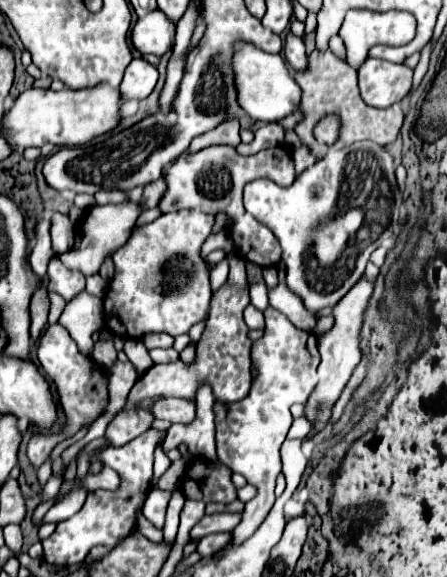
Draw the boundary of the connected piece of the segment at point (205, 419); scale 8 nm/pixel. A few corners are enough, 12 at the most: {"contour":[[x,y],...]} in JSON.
{"contour":[[197,389],[193,425],[171,425],[163,451],[187,443],[193,455],[215,459],[213,391]]}

